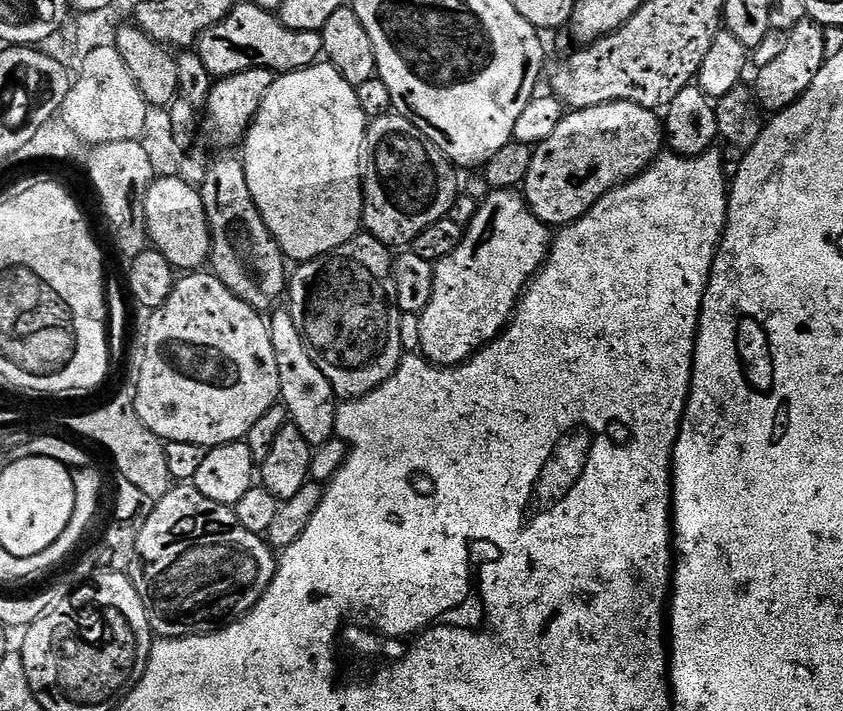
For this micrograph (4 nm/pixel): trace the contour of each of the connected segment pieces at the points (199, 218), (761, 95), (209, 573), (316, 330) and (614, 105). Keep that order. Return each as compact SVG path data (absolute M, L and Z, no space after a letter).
M176 176L153 179L147 194L144 195L144 221L148 227L151 247L161 252L172 263L173 269L200 270L209 263L212 239L200 189L195 183L187 184Z
M805 18L788 32L788 41L782 49L782 54L778 54L778 58L770 62L759 65L757 72L760 73L756 76L754 93L756 103L765 113L775 114L786 110L791 104L798 102L802 94L806 94L806 90L810 90L814 78L818 78L818 70L822 70L825 62L824 30L825 25L814 19Z
M180 482L172 487L162 499L153 503L152 512L134 537L134 543L130 548L131 560L132 568L130 567L130 575L132 585L134 586L134 590L138 590L138 598L144 600L146 614L148 615L148 625L152 627L153 633L157 637L179 638L182 636L195 636L197 634L214 632L218 628L228 627L235 620L239 620L241 616L245 616L262 598L262 594L266 594L266 590L276 573L278 556L273 549L269 548L268 541L264 536L259 536L250 530L246 530L246 526L242 526L242 522L238 522L235 511L229 505L219 504L210 498L206 498L206 494L202 494L191 483Z
M358 234L350 242L346 242L342 246L338 246L334 250L330 250L326 254L322 254L313 260L305 260L299 265L297 272L291 273L288 286L286 289L286 304L290 309L294 318L294 326L298 326L302 342L306 346L306 350L310 354L310 358L314 362L314 366L318 366L318 370L322 370L322 374L326 374L326 378L330 382L330 386L336 391L337 397L343 398L345 401L357 400L360 396L370 394L382 382L386 382L394 373L397 366L400 365L402 353L400 351L400 307L396 305L396 295L394 294L394 278L392 277L392 261L394 259L389 245L384 244L378 238L367 234Z
M610 102L602 106L590 106L589 108L578 108L569 111L562 118L562 122L558 122L558 126L554 129L554 134L550 134L550 138L546 138L546 142L535 145L532 153L532 161L530 162L530 172L526 174L522 185L522 195L527 200L528 205L532 208L532 213L540 219L544 224L549 226L567 226L573 224L576 220L580 220L607 192L620 187L621 184L627 184L628 181L640 175L645 168L649 168L656 159L661 155L662 149L665 147L664 126L661 117L657 115L651 108L643 108L634 102Z

